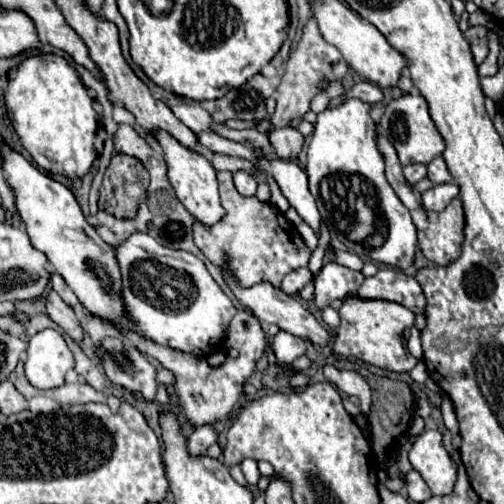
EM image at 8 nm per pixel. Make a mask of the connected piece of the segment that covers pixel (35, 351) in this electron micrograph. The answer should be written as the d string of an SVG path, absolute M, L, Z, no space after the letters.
M54 329L36 333L28 343L26 379L38 389L54 389L64 383L64 375L74 367L72 351Z

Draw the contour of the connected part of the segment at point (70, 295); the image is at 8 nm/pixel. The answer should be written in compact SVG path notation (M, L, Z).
M52 271L50 273L52 275L52 279L50 279L50 283L52 283L52 289L64 299L64 303L68 303L70 307L76 307L78 305L78 299L76 299L76 295L74 295L74 291L64 283L64 279L56 273L56 271Z

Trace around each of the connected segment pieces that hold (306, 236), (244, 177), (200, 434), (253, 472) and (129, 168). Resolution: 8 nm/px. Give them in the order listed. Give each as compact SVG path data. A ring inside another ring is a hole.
M300 223L296 229L298 229L300 237L304 239L304 243L308 245L308 249L316 249L316 233L306 223Z
M236 171L234 173L234 185L238 189L240 195L244 197L252 197L256 195L256 187L258 187L258 181L252 173L246 173L246 171Z
M212 423L194 427L194 431L188 437L188 451L192 455L202 455L212 443L216 443L216 439L218 439L218 431L214 429Z
M244 459L244 461L240 463L240 467L242 467L244 475L246 475L248 485L256 485L256 483L258 483L258 477L260 477L258 467L256 467L256 461L252 461L252 459Z
M116 153L104 173L98 205L102 205L102 209L110 211L116 217L132 219L138 205L146 199L146 187L148 171L144 169L144 165L134 157ZM106 177L110 181L108 189Z

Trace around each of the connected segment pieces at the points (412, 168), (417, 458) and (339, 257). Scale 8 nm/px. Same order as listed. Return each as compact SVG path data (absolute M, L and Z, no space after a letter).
M406 165L402 171L404 171L404 177L406 177L406 181L408 181L410 185L414 185L414 183L418 183L420 179L426 177L426 167L424 167L424 165Z
M422 431L410 449L410 463L428 483L432 495L452 493L456 467L442 445L440 431Z
M334 251L334 255L336 255L336 261L338 261L340 265L348 267L348 269L362 271L362 267L364 267L364 261L362 261L358 255L350 253L350 251Z

